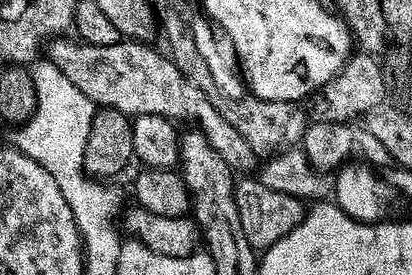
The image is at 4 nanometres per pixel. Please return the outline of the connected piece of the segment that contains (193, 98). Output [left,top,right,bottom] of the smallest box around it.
[45,36,255,172]

